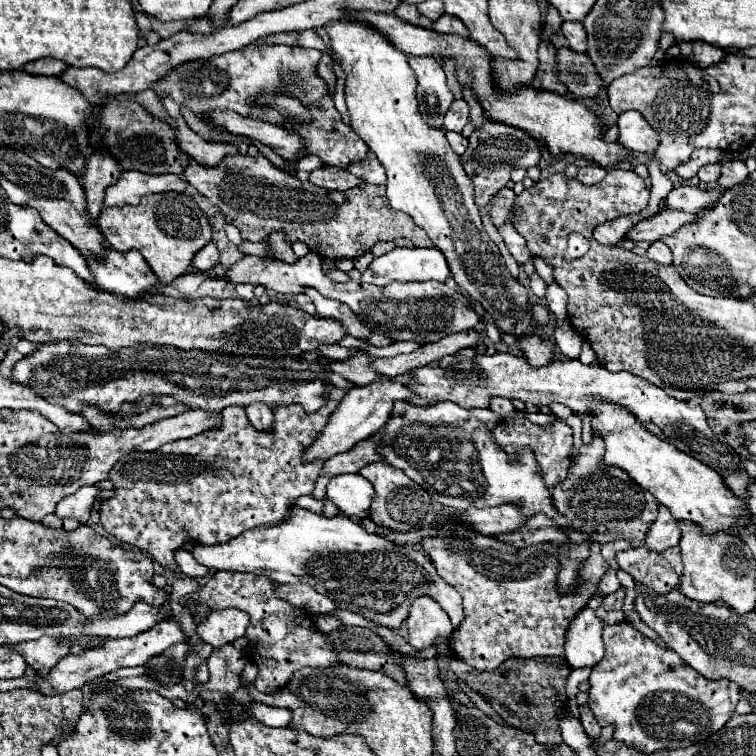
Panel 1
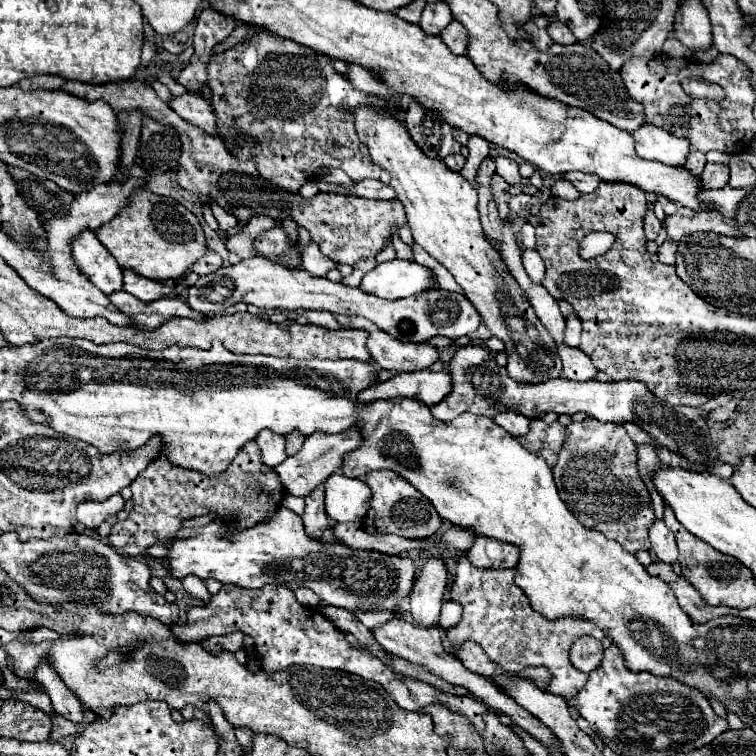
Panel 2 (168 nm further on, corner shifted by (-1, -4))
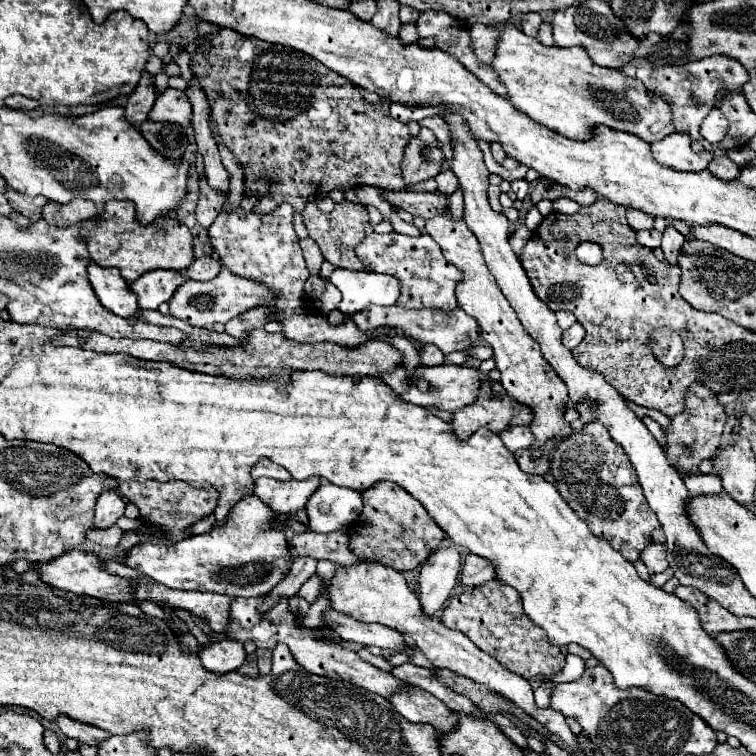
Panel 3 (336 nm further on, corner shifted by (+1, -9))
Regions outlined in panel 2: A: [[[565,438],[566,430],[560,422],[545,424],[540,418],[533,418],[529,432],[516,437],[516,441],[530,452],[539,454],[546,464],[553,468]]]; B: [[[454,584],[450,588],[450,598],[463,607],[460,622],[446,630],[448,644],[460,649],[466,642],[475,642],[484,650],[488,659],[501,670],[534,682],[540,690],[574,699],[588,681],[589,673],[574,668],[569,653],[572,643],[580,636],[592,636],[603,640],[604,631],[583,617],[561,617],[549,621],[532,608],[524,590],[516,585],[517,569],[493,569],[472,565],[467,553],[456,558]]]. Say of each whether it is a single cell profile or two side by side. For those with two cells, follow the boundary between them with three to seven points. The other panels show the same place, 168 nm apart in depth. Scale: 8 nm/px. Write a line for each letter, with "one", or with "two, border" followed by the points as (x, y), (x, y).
A: one
B: two, border (511, 673), (529, 665), (544, 665), (552, 676), (547, 690)

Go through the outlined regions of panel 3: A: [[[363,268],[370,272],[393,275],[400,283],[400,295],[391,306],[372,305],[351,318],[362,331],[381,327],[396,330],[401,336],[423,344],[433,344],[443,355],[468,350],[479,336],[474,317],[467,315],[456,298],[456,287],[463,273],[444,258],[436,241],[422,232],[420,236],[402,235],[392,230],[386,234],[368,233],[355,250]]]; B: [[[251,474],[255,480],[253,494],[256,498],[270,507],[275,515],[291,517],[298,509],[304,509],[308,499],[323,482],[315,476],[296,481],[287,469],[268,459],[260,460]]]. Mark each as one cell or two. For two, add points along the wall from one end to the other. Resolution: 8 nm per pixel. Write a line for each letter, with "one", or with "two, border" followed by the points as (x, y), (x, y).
A: two, border (394, 304), (406, 308), (440, 308), (445, 310), (458, 308)
B: two, border (292, 478), (283, 481), (264, 475), (255, 480)

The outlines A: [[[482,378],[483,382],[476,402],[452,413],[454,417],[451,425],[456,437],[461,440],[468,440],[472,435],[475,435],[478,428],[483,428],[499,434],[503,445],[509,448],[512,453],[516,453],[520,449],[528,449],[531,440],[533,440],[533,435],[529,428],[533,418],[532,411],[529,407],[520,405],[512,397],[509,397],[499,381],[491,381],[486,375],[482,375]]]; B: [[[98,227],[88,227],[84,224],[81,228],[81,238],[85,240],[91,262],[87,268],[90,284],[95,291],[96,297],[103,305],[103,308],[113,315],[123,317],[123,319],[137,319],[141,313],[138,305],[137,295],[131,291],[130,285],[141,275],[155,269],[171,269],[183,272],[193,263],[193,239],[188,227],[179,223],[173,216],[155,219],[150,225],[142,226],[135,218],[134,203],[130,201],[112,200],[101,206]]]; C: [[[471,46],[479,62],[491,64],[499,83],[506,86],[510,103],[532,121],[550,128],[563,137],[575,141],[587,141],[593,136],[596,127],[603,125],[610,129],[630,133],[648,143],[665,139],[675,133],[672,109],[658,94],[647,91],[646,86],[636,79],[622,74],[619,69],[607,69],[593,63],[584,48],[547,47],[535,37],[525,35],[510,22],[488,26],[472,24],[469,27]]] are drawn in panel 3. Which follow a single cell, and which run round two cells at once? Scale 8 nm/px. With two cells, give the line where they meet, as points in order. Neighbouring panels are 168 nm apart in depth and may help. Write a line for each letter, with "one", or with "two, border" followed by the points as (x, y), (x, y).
A: two, border (528, 426), (512, 425), (498, 433)
B: two, border (91, 262), (95, 262), (100, 266), (117, 269), (130, 284)
C: two, border (496, 25), (499, 37), (491, 64)

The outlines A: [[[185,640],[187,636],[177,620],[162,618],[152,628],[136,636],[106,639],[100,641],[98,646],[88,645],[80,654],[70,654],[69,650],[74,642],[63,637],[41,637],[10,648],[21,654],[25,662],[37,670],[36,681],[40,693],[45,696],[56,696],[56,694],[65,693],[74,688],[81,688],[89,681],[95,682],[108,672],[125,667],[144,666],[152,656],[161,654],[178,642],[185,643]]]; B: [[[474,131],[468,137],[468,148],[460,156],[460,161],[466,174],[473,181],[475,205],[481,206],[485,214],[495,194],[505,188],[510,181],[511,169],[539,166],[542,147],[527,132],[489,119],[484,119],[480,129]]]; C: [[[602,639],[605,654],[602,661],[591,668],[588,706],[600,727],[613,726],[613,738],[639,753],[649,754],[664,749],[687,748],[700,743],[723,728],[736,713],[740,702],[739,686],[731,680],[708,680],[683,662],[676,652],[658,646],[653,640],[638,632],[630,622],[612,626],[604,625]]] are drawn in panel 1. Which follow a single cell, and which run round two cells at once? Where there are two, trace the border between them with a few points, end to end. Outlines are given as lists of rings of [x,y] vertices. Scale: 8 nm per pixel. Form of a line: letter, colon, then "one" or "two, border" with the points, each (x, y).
A: two, border (69, 654), (63, 657), (44, 677), (37, 677)
B: one
C: one

